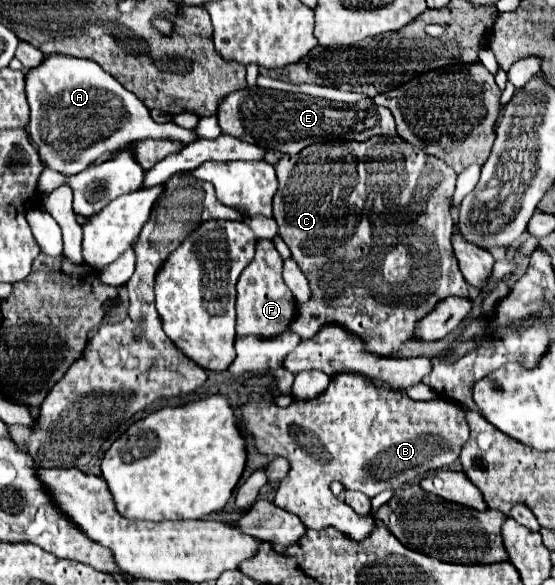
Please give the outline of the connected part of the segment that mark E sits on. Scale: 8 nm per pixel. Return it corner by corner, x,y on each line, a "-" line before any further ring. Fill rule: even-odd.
244,88
244,90
228,94
224,104
218,108
218,118
220,118
220,128
224,134
230,134
230,136
246,140
250,144
262,146
264,150
278,150
282,154
298,154
306,146
316,144
316,142
326,142
326,140
364,142
374,134
382,134
382,136
396,134
396,124
394,124
390,110
382,108
382,106
374,106
372,102
344,104
344,102
330,102
330,100
320,100
320,98
312,98
312,96
296,96
290,92
266,90
266,88
250,88
250,90

